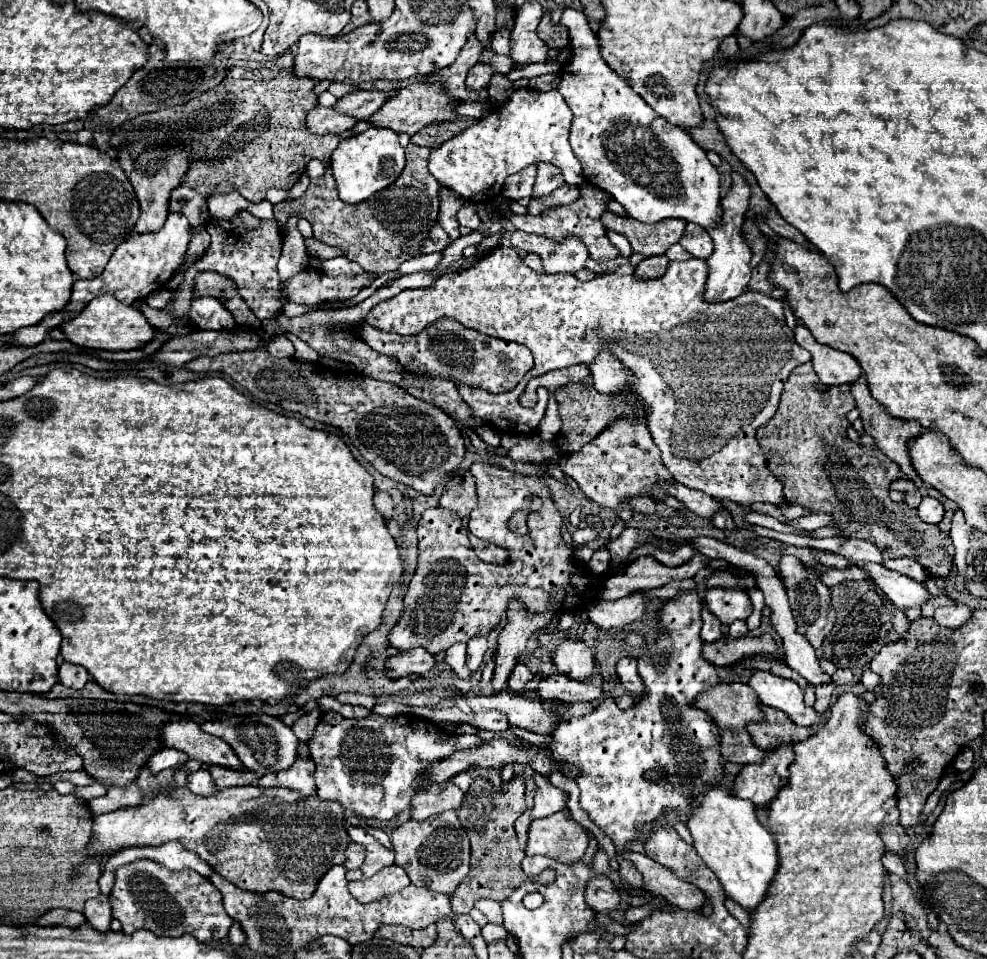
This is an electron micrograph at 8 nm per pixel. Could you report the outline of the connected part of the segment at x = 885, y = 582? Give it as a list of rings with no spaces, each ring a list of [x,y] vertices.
[[[858,564],[862,566],[870,578],[882,588],[882,592],[896,604],[900,610],[906,608],[922,608],[930,602],[930,592],[916,580],[902,576],[898,572],[886,570],[880,564]]]

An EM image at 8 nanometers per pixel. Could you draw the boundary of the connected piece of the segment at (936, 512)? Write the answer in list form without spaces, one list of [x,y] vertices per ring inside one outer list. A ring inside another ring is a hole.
[[[924,496],[920,506],[918,506],[918,516],[924,520],[924,522],[930,522],[930,524],[938,524],[944,516],[944,508],[942,504],[936,500],[936,498],[930,498],[930,496]]]

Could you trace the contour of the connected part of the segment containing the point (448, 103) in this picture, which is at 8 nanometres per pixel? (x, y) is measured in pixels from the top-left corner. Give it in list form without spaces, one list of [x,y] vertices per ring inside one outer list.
[[[412,82],[408,86],[404,86],[398,96],[394,96],[392,100],[386,100],[386,104],[368,120],[374,126],[384,126],[394,130],[396,134],[406,132],[406,134],[416,134],[422,128],[430,126],[430,124],[438,124],[438,122],[454,122],[458,118],[456,108],[462,102],[456,100],[454,96],[448,96],[448,90],[440,84],[430,84],[430,82]]]

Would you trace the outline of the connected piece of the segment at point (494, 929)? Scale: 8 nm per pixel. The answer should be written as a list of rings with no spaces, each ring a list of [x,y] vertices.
[[[486,924],[482,928],[482,936],[486,938],[486,942],[496,942],[496,940],[506,940],[508,938],[508,932],[504,932],[502,926],[492,926],[492,924]]]

